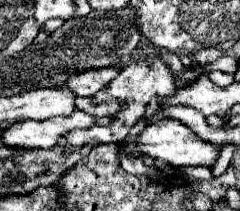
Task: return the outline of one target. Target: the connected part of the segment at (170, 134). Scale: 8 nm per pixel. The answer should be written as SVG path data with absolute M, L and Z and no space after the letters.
M161 117L157 121L153 121L151 125L147 125L143 129L143 133L129 141L127 151L133 151L137 155L151 155L155 159L163 159L165 163L173 165L173 167L185 167L185 165L203 165L203 167L213 167L219 159L221 153L221 145L211 145L209 141L203 141L201 137L197 137L191 129L187 129L181 121L177 119L167 119Z

